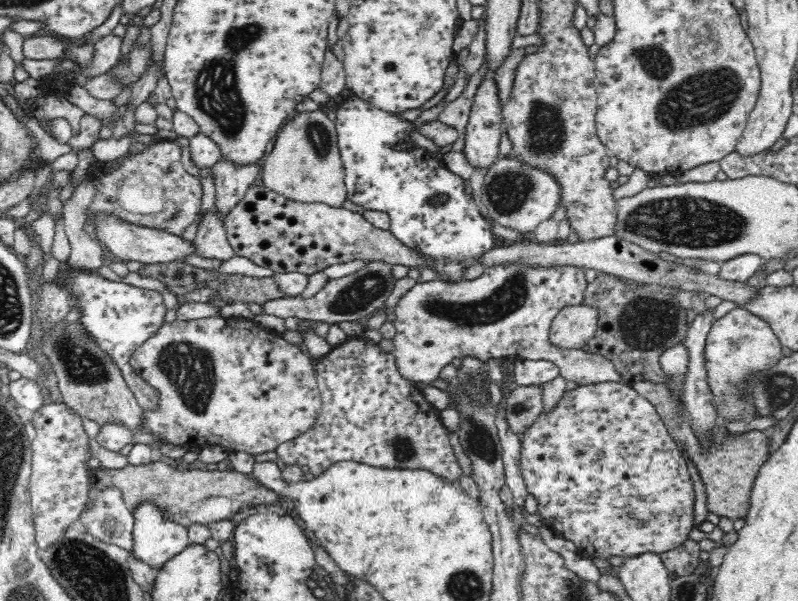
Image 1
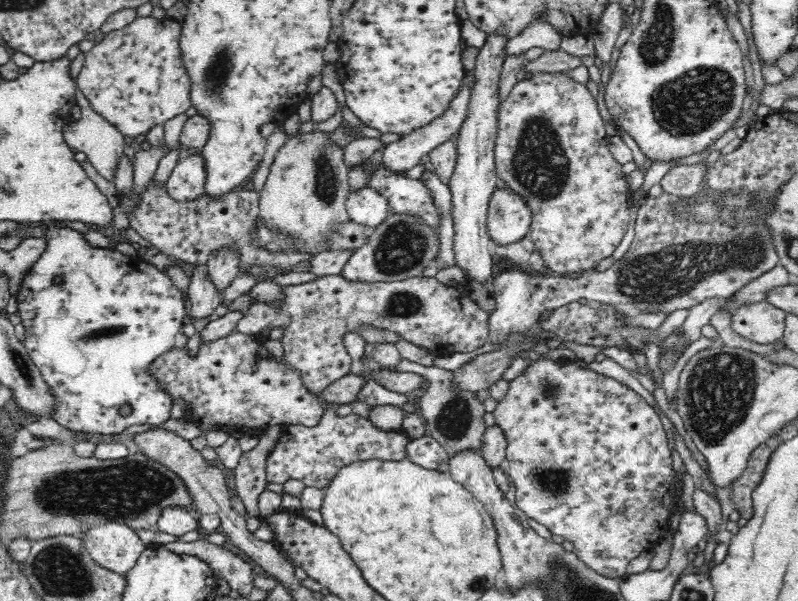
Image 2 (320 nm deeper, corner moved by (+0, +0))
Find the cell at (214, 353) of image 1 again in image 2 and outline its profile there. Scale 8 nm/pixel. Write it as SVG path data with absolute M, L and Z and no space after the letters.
M230 330L229 334L222 338L201 342L196 354L190 354L188 348L171 347L148 366L147 374L173 403L182 402L186 406L186 418L194 422L198 428L202 428L204 434L225 432L232 436L240 432L260 437L275 424L316 426L325 409L324 402L320 401L321 397L306 387L303 375L294 365L290 365L282 358L276 358L264 346L264 341L258 340L256 335L235 330Z

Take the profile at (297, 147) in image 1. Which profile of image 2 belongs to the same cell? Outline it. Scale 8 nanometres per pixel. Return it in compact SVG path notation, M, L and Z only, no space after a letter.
M312 129L310 132L288 137L274 156L264 187L259 191L259 216L265 218L270 227L297 234L301 250L309 254L324 252L326 230L330 230L330 226L335 222L350 219L346 200L351 190L348 185L351 168L345 161L345 147L334 141L329 132Z

